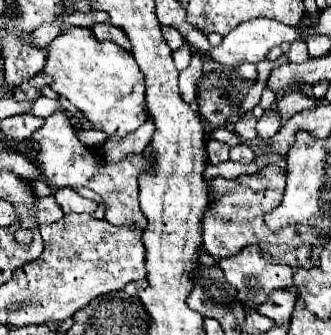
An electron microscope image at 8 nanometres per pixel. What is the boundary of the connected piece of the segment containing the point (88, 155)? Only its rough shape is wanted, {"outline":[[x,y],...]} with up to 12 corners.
{"outline":[[58,109],[30,137],[52,187],[88,187],[114,225],[146,227],[144,153],[108,165]]}

